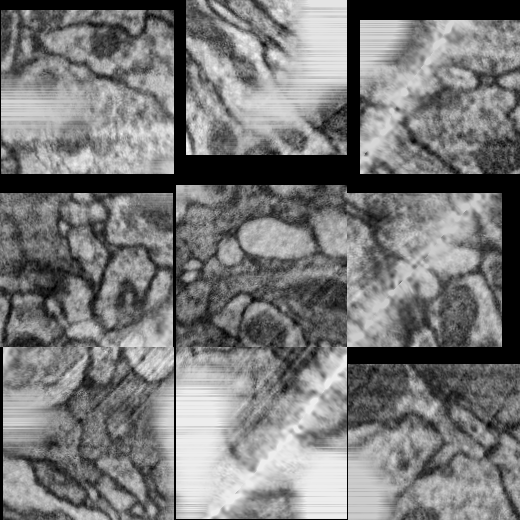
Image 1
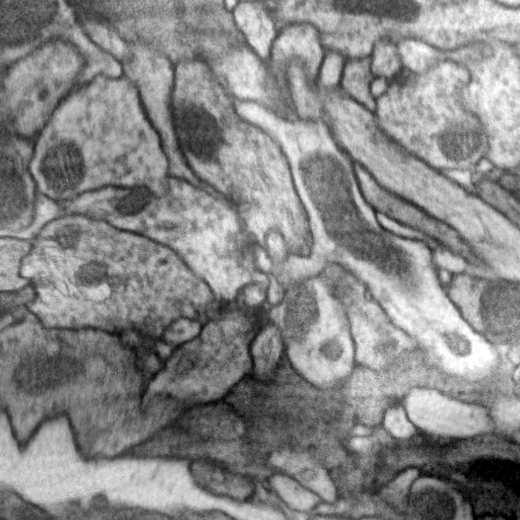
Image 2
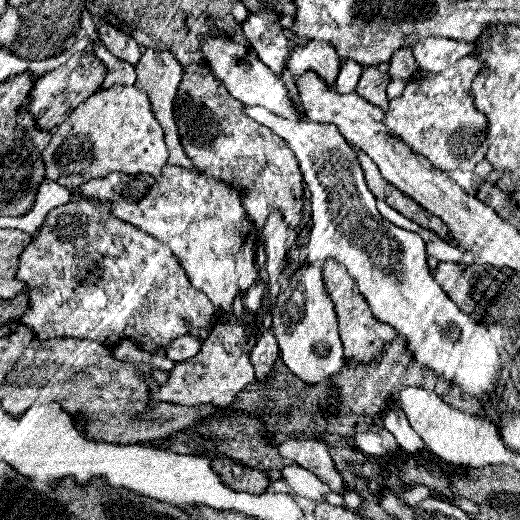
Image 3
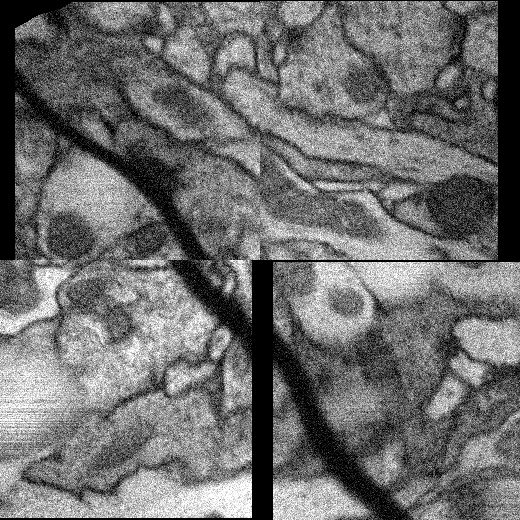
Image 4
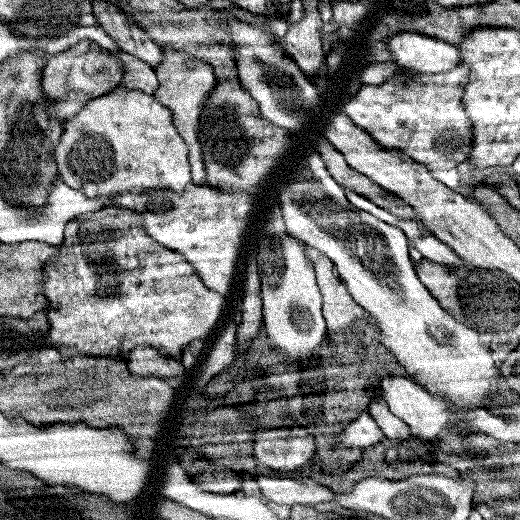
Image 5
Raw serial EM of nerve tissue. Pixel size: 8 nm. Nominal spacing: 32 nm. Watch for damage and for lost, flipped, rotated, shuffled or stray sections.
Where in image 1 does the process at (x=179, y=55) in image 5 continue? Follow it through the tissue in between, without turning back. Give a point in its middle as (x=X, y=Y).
(x=517, y=464)

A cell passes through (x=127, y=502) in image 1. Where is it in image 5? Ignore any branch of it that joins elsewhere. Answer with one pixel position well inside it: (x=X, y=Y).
(x=281, y=491)

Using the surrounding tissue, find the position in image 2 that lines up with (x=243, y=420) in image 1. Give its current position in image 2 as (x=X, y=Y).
(x=88, y=409)

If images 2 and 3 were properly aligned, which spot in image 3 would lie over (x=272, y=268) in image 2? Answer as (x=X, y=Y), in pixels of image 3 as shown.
(x=268, y=265)

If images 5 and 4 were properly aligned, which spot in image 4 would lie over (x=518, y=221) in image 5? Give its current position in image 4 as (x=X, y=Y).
(x=460, y=129)

